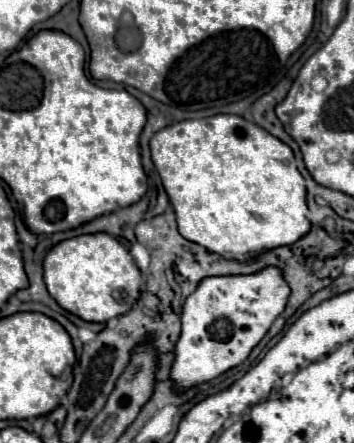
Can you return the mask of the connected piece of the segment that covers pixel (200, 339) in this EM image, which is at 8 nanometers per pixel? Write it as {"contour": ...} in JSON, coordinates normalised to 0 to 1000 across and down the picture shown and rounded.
{"contour":[[[763,598],[763,607],[740,607],[712,621],[672,621],[672,625],[582,625],[571,643],[525,675],[514,698],[514,756],[497,774],[497,815],[486,824],[486,856],[497,860],[503,878],[531,878],[554,865],[593,860],[633,837],[678,824],[706,792],[729,779],[729,770],[751,756],[768,725],[802,702],[808,679],[819,666],[819,648],[797,634],[797,616]]]}

